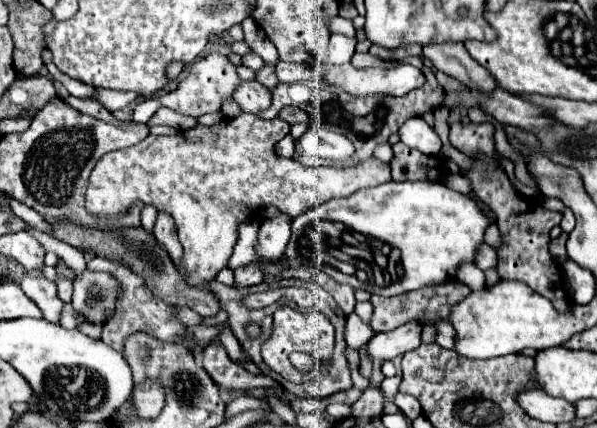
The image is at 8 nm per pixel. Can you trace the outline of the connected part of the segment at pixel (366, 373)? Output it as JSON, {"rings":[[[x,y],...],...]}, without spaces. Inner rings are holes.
{"rings":[[[366,344],[362,345],[358,352],[360,355],[360,374],[369,380],[372,374],[372,361],[366,354]]]}

